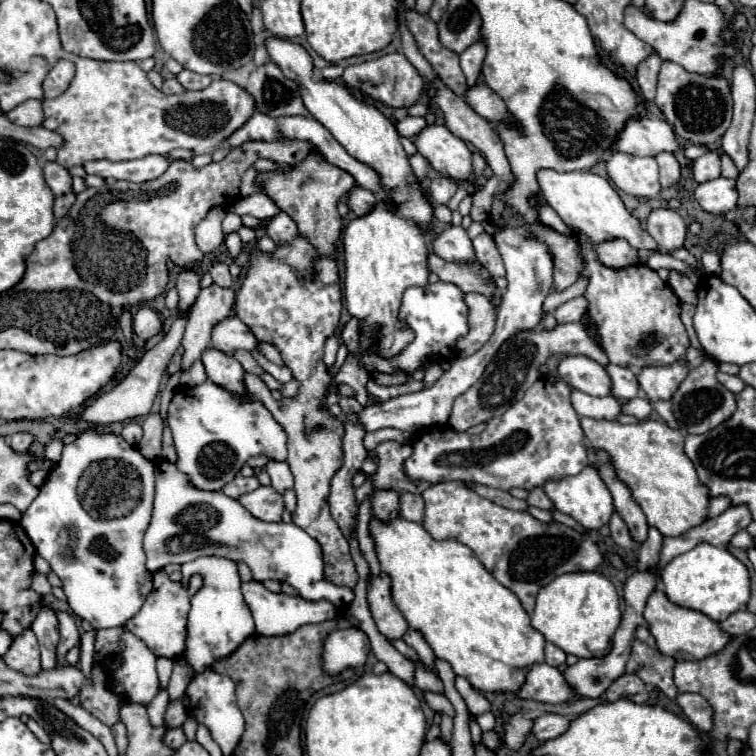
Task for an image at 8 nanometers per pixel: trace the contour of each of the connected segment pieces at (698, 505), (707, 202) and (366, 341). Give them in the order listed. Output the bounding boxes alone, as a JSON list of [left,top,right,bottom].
[[581,417,709,537],[695,177,737,215],[359,281,469,375]]

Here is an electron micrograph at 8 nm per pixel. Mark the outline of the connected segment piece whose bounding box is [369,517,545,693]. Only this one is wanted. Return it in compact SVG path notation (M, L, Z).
M401 517L391 523L373 519L369 531L375 541L381 571L391 577L391 595L395 605L405 615L409 627L423 633L433 653L439 659L445 659L453 667L455 675L465 677L477 691L501 693L515 689L531 665L543 663L545 637L531 627L531 619L515 593L503 587L467 545L455 539L435 541L421 523L411 523Z

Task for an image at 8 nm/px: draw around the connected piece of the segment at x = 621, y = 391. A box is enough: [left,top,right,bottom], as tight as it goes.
[605,363,639,399]

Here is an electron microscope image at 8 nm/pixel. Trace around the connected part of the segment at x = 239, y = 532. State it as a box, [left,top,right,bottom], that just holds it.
[143,459,353,607]

